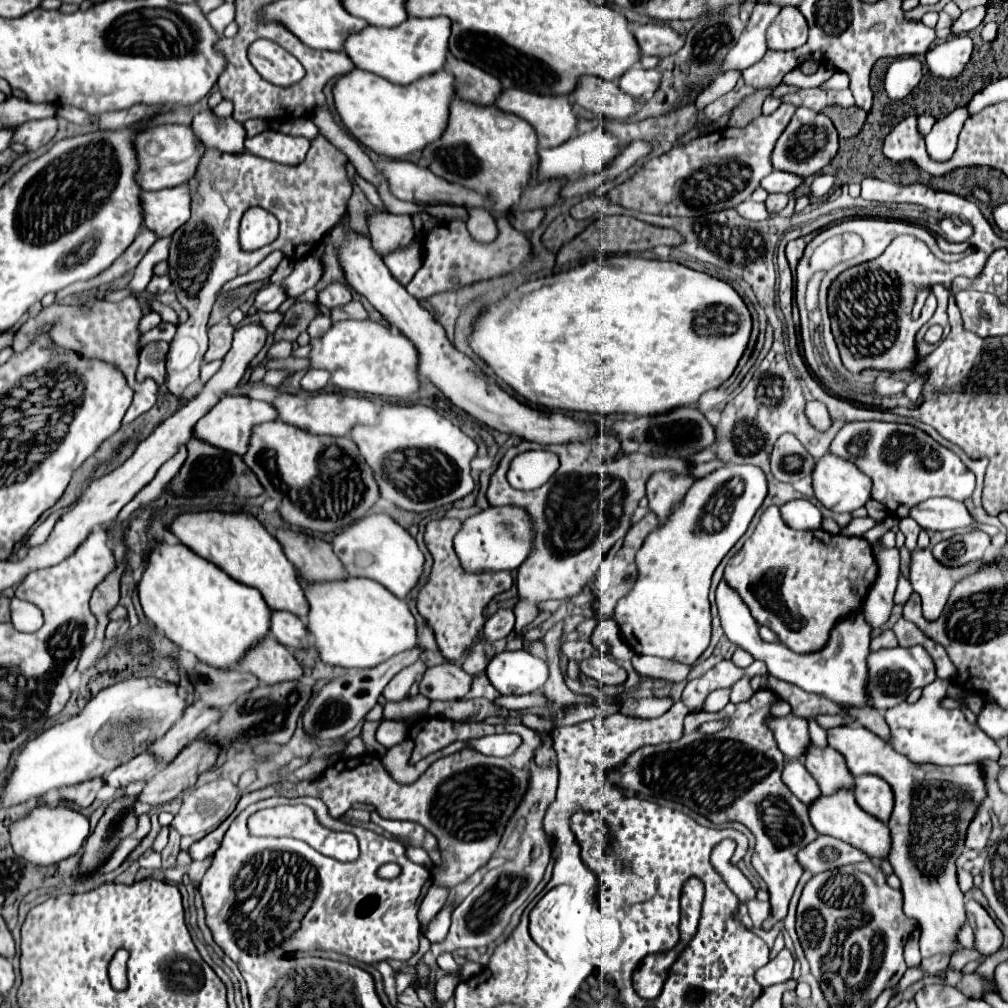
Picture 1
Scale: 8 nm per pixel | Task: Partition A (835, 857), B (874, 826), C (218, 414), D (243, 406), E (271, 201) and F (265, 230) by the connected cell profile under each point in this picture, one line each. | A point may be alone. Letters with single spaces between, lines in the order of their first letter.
A
B
C D
E
F

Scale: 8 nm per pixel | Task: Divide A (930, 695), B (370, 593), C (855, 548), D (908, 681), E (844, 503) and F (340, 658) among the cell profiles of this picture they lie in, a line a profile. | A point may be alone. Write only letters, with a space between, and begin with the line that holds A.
A
B F
C
D
E

